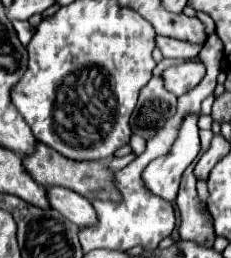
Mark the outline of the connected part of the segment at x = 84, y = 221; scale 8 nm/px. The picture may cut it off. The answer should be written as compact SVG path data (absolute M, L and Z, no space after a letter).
M50 187L48 197L50 197L50 205L74 225L86 227L98 223L98 215L94 213L94 207L86 197L64 187Z

